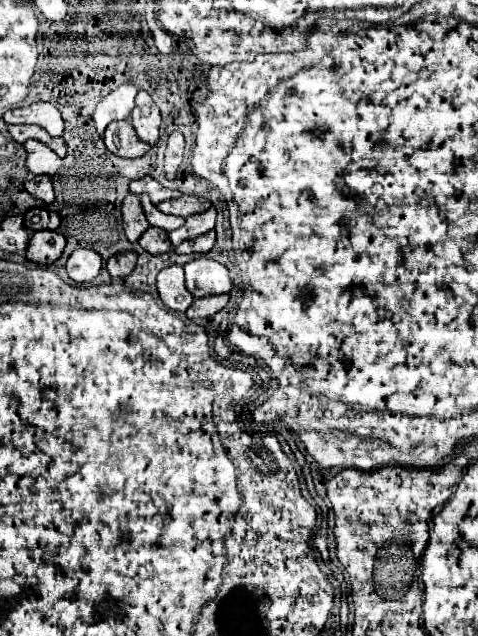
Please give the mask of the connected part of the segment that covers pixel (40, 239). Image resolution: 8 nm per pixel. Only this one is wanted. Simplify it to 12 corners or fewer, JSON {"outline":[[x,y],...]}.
{"outline":[[35,232],[27,244],[27,260],[53,264],[65,248],[65,236]]}

